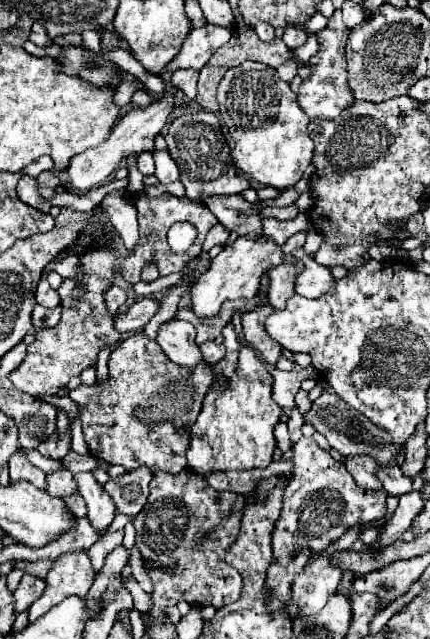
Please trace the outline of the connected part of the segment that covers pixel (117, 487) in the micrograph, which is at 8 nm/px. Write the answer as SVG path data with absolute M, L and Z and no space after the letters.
M138 466L136 470L108 480L102 488L114 500L114 506L120 514L136 516L146 504L150 478L150 470L146 470L146 466Z

